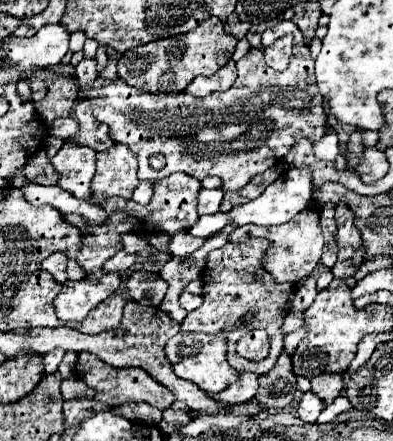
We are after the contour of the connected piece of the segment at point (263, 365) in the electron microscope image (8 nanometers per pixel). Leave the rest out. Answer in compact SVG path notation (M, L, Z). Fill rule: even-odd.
M251 238L247 242L235 244L227 242L223 248L209 252L207 264L203 268L201 280L203 280L203 304L189 312L187 318L181 322L181 332L219 332L225 326L233 326L239 322L239 316L243 316L247 310L255 310L255 318L247 326L239 326L229 334L227 342L227 360L229 364L239 372L253 372L253 374L267 374L273 364L277 362L279 354L283 352L283 340L285 334L281 334L281 322L285 320L285 314L291 310L295 284L289 282L273 282L273 276L261 266L261 258L265 256L265 250L269 250L269 242L265 238ZM255 328L267 330L270 340L269 356L261 362L245 360L237 354L235 346L237 340Z

